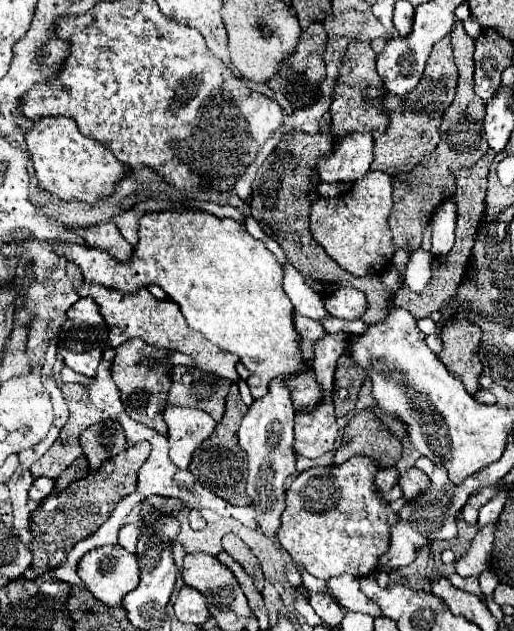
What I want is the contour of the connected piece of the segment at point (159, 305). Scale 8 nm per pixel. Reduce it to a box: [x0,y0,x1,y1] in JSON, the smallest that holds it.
[74,280,240,382]

